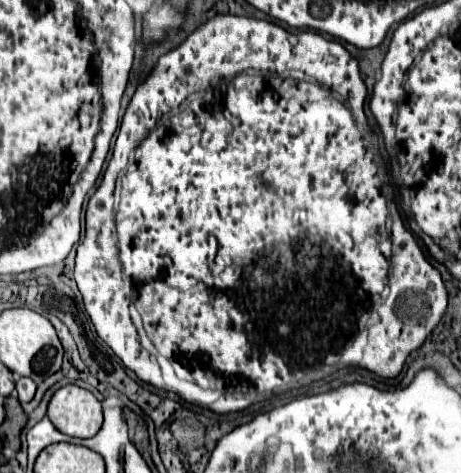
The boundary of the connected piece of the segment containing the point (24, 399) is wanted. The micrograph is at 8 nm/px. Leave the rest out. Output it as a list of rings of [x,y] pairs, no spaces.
[[[20,377],[16,381],[16,391],[18,391],[20,403],[28,403],[28,401],[32,401],[32,397],[36,393],[36,383],[32,379],[28,379],[28,377]]]

